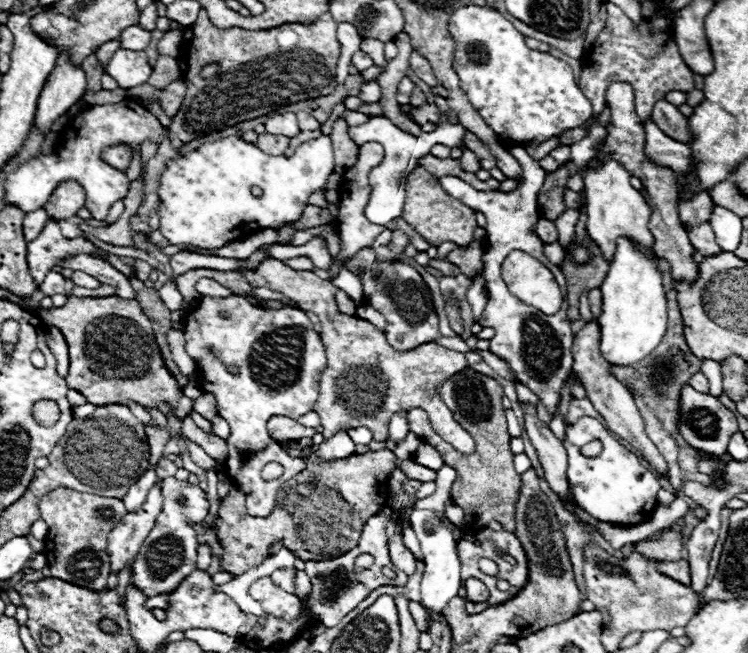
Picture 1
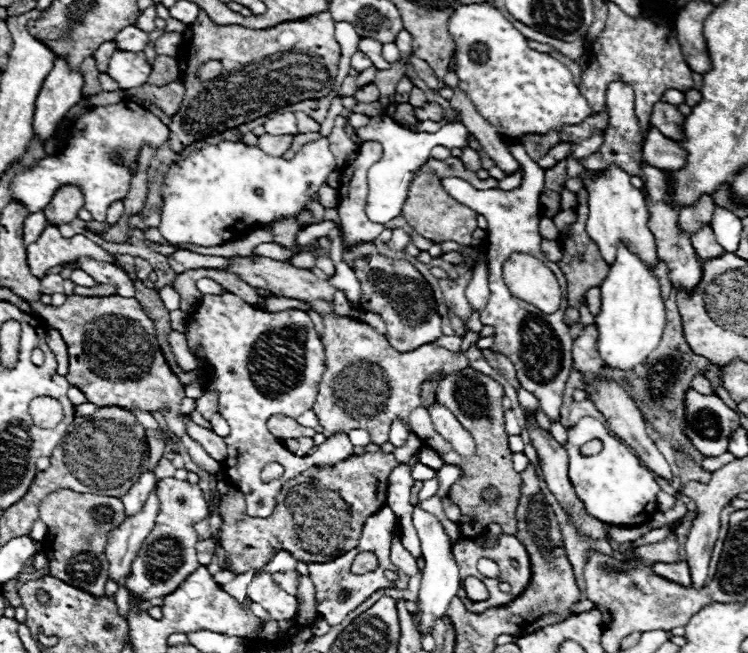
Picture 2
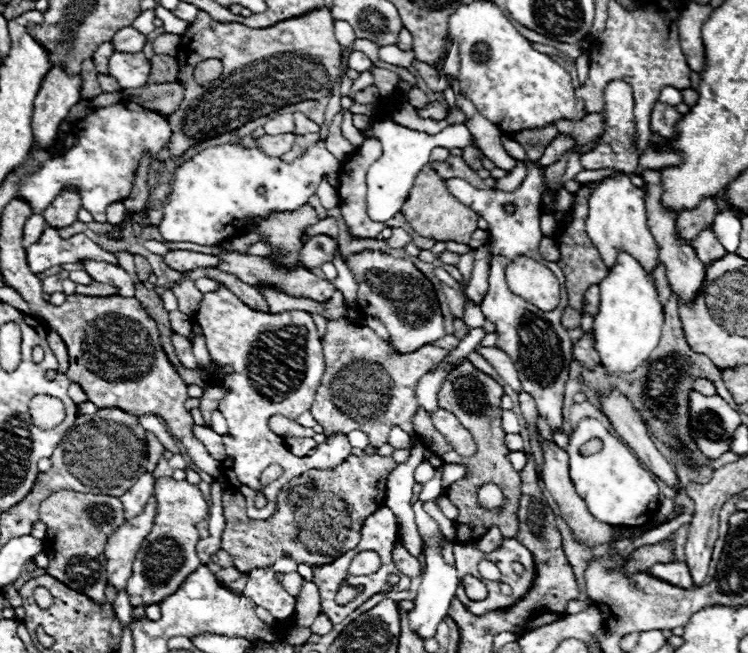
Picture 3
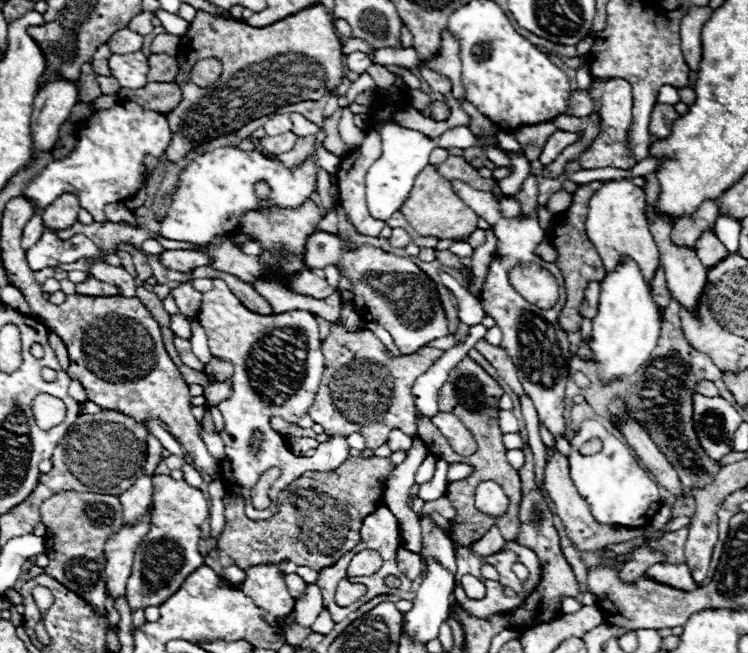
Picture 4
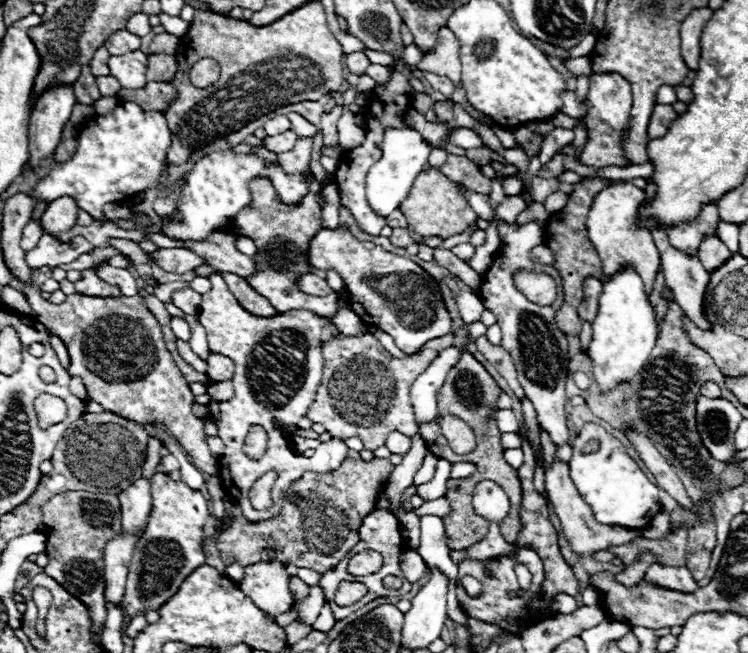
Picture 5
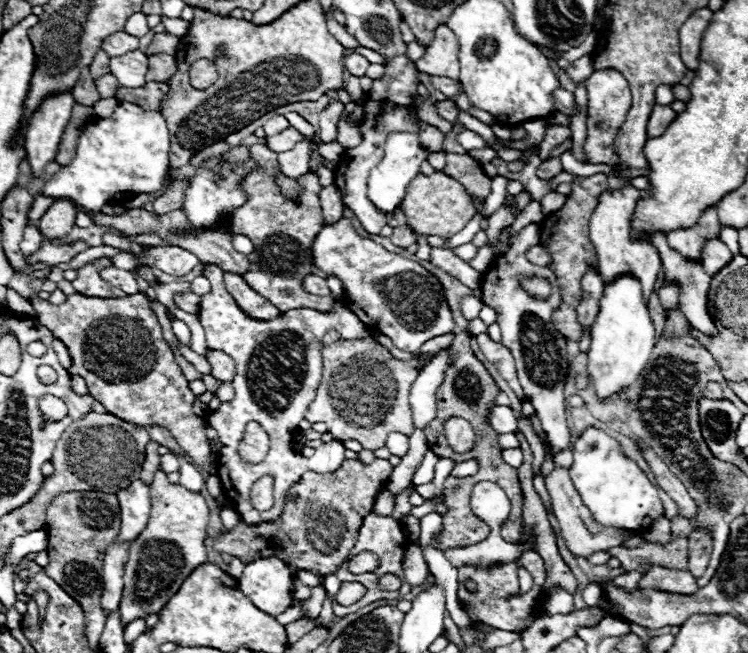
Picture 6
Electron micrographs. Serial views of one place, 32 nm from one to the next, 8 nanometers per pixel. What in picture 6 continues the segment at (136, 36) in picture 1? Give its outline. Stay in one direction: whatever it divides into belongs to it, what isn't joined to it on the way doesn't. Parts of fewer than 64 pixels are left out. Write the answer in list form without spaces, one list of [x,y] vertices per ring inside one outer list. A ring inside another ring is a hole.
[[[116,32],[116,34],[108,36],[106,42],[102,42],[102,48],[106,50],[108,56],[122,56],[122,54],[138,48],[138,42],[140,40],[136,36],[130,36],[126,32]]]

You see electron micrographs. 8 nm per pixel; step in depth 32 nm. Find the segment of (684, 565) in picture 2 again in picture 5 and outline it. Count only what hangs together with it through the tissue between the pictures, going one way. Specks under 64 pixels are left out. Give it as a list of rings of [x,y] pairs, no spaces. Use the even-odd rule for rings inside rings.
[[[652,564],[646,570],[644,580],[650,582],[650,584],[658,584],[662,588],[678,590],[678,592],[694,592],[694,590],[698,590],[696,580],[692,578],[692,574],[690,574],[690,570],[686,566]]]

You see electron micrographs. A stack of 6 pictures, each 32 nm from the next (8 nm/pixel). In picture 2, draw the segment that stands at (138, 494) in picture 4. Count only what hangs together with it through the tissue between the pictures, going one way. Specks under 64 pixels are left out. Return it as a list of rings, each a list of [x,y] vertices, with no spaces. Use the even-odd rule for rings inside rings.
[[[144,472],[144,476],[120,498],[124,502],[124,508],[126,508],[126,516],[132,516],[136,512],[140,512],[140,508],[144,506],[148,494],[154,490],[156,486],[156,476],[154,472]]]

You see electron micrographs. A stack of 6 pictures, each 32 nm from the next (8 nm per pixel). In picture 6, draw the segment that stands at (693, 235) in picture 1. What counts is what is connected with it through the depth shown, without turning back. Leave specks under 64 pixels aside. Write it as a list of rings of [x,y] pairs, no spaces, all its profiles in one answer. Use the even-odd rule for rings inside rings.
[[[714,238],[704,244],[700,260],[702,260],[706,274],[714,276],[718,270],[722,270],[732,260],[732,252],[726,248],[726,244],[722,244],[722,240]]]

